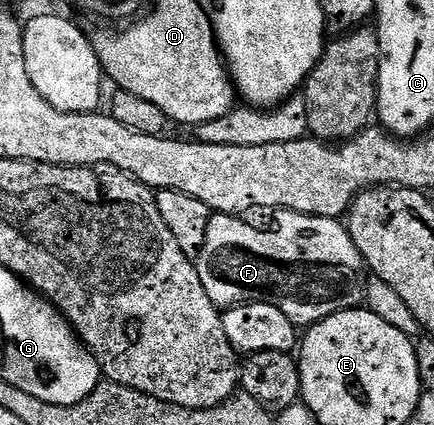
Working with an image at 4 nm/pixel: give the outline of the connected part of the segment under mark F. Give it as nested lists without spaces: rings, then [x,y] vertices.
[[[281,212],[270,226],[256,226],[245,216],[214,213],[207,224],[207,240],[195,258],[199,280],[218,308],[243,302],[269,302],[290,318],[294,326],[308,328],[341,310],[356,310],[365,300],[367,267],[355,248],[346,223],[336,218]]]

